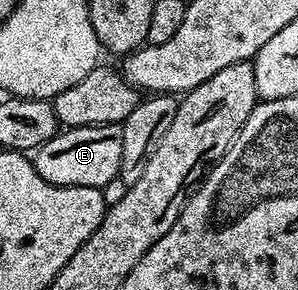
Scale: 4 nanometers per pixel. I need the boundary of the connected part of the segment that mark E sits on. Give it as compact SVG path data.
M94 124L88 128L67 128L61 130L49 142L34 149L33 163L37 174L45 178L45 182L65 186L66 188L106 189L106 184L116 183L121 166L121 134L122 127L117 124Z

